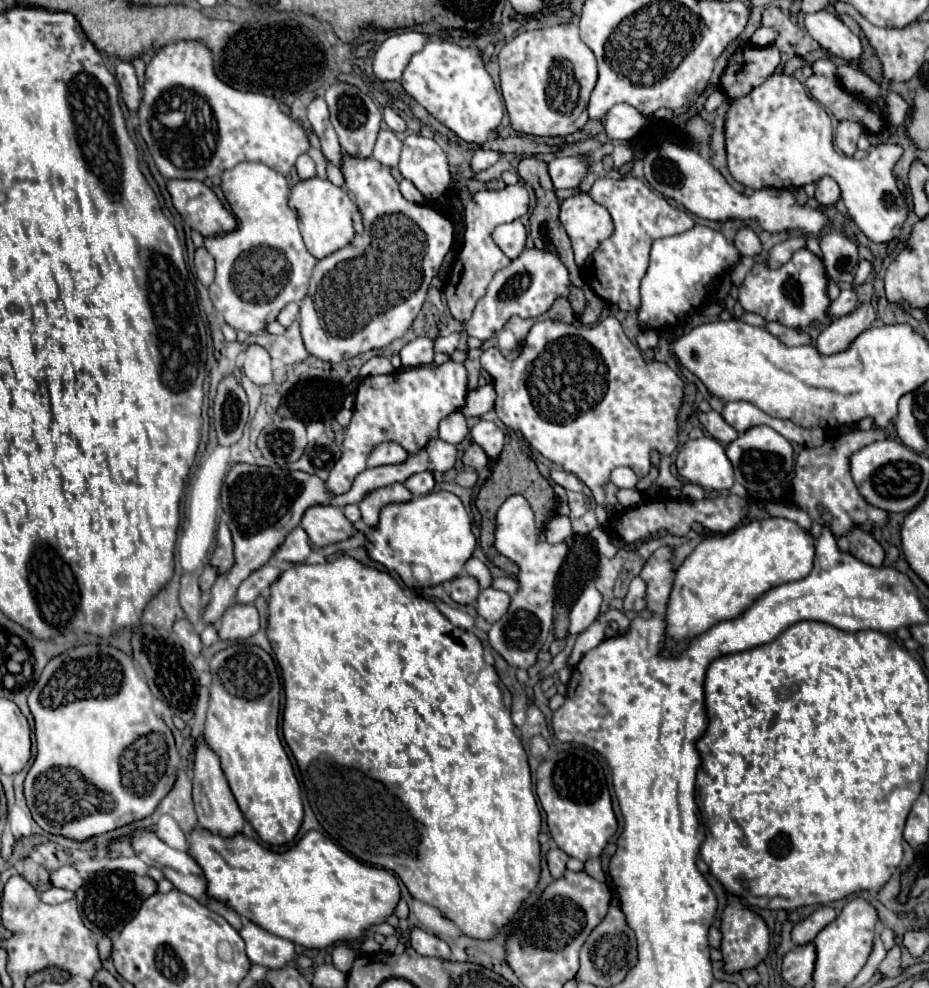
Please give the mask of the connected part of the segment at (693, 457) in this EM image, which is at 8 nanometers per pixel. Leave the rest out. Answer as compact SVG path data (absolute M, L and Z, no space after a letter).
M710 436L688 440L676 458L678 474L706 492L730 490L734 484L732 464L726 458L722 444Z

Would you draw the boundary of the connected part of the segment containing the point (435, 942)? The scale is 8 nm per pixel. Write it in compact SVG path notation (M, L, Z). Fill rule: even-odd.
M412 928L410 932L410 946L422 954L422 956L432 956L432 958L440 958L440 960L450 960L450 948L444 940L440 940L438 936L432 936L420 928Z

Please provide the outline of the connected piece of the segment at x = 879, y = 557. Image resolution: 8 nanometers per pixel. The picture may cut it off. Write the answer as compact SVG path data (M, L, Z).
M854 528L850 534L842 536L838 540L838 548L842 552L848 552L852 556L856 556L860 562L868 564L868 566L882 566L884 562L884 550L882 546L864 530Z

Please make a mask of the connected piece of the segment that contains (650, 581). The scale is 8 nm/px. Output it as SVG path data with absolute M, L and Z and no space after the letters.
M664 546L660 550L654 552L654 556L646 562L646 566L642 568L642 578L648 584L648 608L652 612L662 612L666 610L668 604L668 596L672 590L672 580L674 580L674 570L670 566L670 558L672 558L672 548Z

